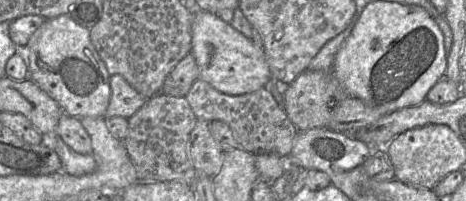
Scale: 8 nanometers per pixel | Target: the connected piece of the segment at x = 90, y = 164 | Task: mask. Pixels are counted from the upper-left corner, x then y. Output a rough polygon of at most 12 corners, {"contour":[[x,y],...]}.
{"contour":[[56,133],[43,134],[62,171],[83,176],[95,171],[92,154],[71,149]]}

